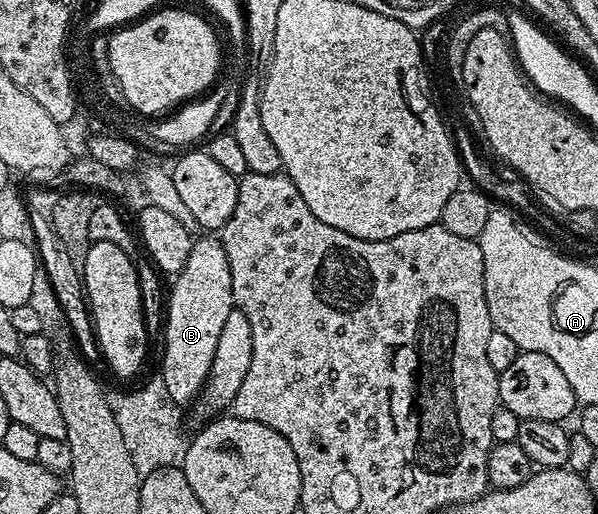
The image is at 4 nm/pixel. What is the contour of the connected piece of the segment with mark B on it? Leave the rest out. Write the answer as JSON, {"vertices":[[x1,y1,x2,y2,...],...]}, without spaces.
{"vertices":[[198,237,191,242,184,269,173,276,170,304,166,307,166,348,160,374,177,405,199,398,216,357,216,343,228,315,236,310,232,297,232,273,224,245,218,237]]}

